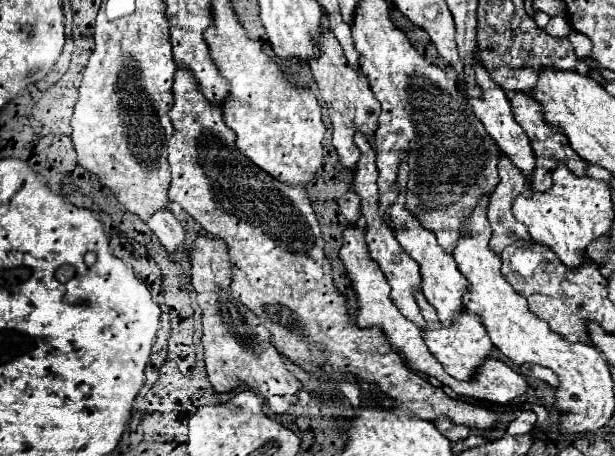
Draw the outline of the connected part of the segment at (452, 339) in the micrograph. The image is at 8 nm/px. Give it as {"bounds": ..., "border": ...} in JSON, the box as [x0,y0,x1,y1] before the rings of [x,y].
{"bounds":[414,290,492,380],"border":[[[416,290],[414,296],[416,296],[418,308],[420,308],[420,312],[422,312],[424,320],[426,320],[424,344],[428,346],[428,350],[432,352],[432,356],[444,366],[444,370],[446,370],[450,376],[454,376],[454,378],[458,378],[458,380],[470,378],[470,376],[476,372],[480,360],[484,360],[484,358],[488,356],[490,348],[492,348],[492,342],[490,342],[490,338],[488,338],[488,334],[486,334],[486,328],[484,328],[480,316],[478,316],[478,314],[472,314],[472,312],[468,312],[468,310],[462,310],[462,312],[458,312],[458,314],[454,316],[454,320],[452,320],[450,326],[444,326],[444,324],[438,320],[436,310],[428,304],[428,300],[424,300],[424,294],[422,294],[420,290]]]}

